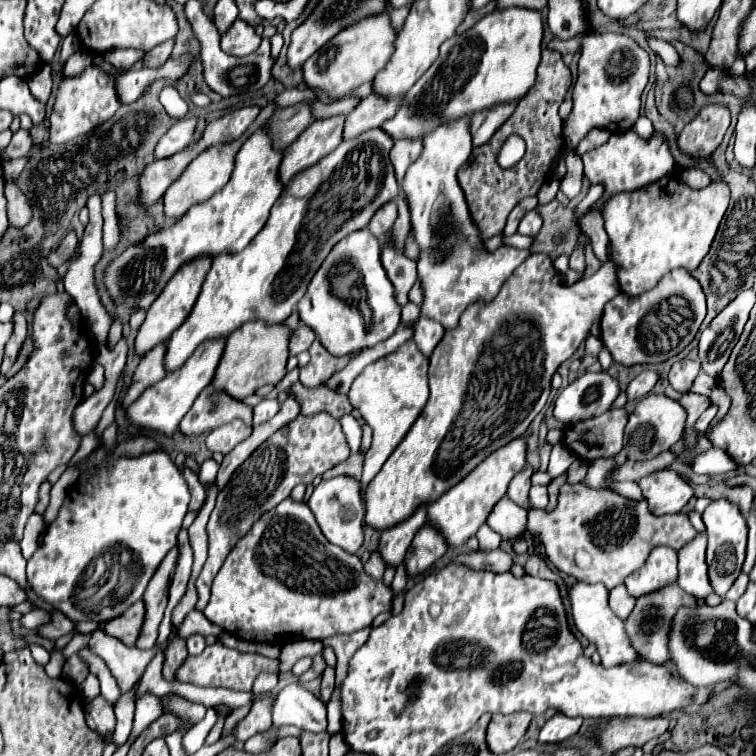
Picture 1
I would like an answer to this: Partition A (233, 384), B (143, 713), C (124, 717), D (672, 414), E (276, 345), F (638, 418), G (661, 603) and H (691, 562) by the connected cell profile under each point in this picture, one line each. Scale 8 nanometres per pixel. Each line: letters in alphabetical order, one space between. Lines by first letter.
A E
B
C
D F
G
H

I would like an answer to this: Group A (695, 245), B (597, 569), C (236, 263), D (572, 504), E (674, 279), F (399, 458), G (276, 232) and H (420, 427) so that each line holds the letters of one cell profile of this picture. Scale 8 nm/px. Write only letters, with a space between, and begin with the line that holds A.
A
B D
C G
E
F H

